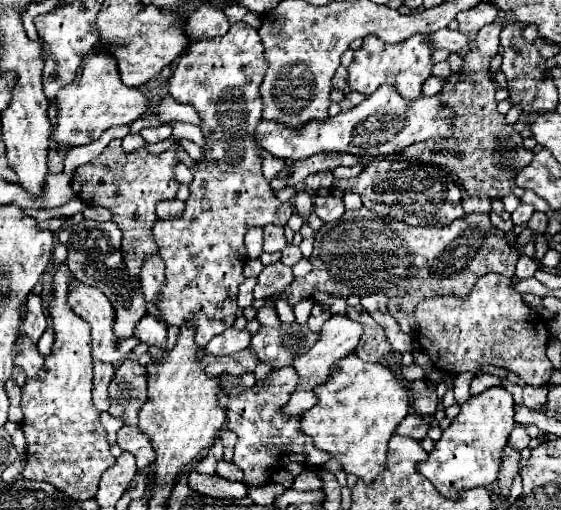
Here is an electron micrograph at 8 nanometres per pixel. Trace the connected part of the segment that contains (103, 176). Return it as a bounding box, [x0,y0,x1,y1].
[72,139,180,277]

